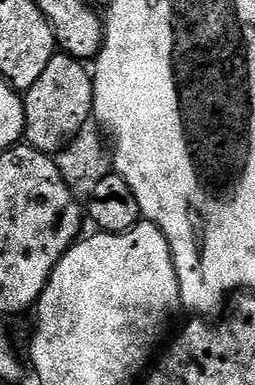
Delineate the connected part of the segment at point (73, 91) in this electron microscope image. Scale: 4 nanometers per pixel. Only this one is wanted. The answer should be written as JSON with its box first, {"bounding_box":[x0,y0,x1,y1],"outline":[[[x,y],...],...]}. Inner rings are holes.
{"bounding_box":[24,51,93,154],"outline":[[[58,51],[39,75],[35,87],[24,90],[25,136],[24,144],[40,153],[57,154],[79,135],[87,118],[93,115],[93,74],[86,62]]]}

